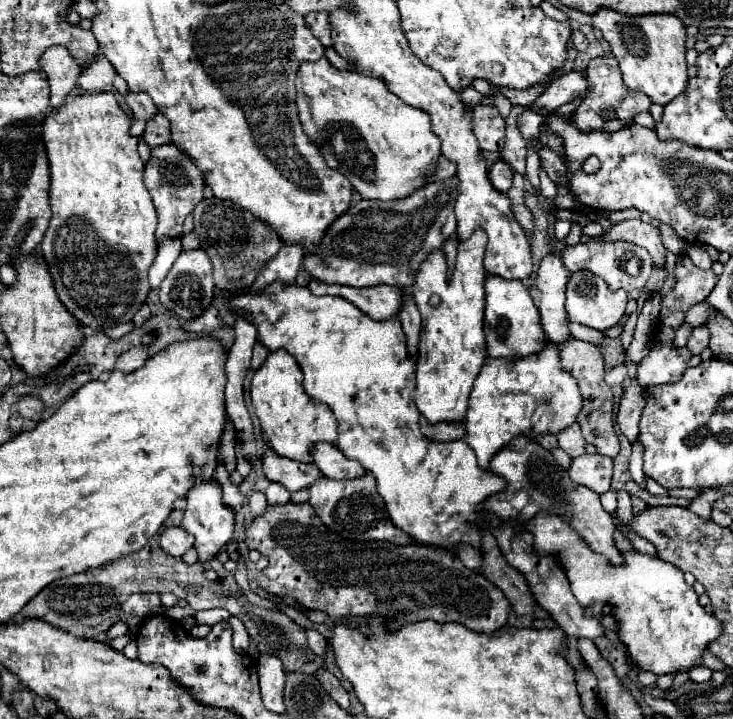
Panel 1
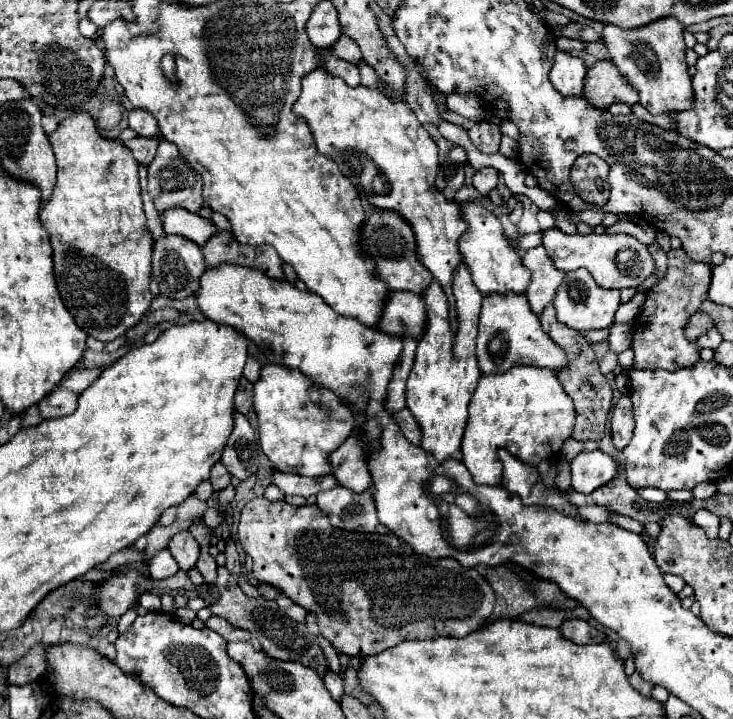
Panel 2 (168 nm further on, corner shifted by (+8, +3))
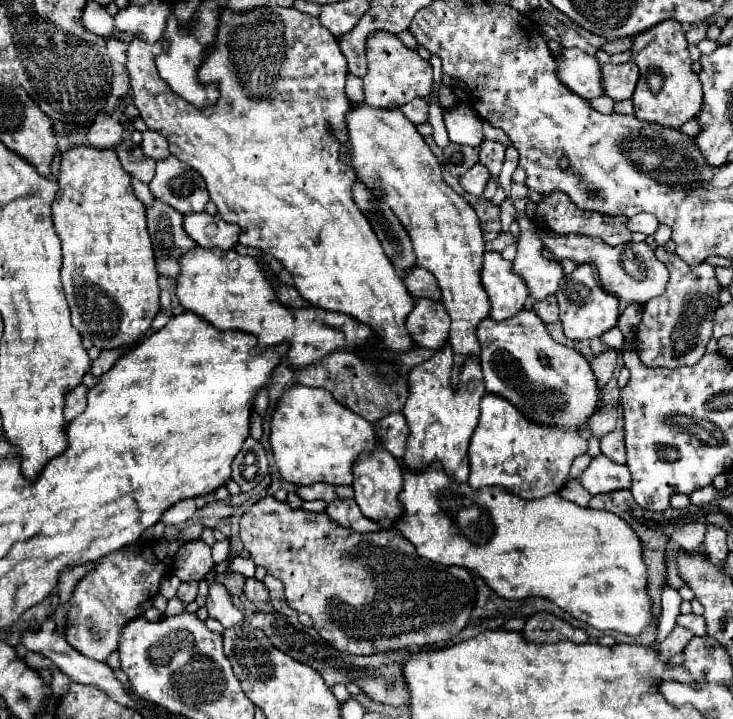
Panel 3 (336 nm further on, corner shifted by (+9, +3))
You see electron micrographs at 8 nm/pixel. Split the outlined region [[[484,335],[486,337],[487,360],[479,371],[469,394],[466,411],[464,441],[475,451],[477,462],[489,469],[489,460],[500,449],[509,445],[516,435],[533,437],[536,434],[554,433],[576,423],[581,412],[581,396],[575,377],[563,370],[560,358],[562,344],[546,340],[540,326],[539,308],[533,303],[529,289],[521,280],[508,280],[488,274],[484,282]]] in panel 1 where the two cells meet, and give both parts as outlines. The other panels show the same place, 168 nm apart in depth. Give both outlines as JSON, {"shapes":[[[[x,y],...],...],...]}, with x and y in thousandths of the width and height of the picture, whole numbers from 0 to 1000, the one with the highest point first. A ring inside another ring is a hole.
{"shapes":[[[[666,381],[660,403],[660,466],[666,495],[703,501],[734,491],[745,469],[737,453],[735,428],[727,421],[722,402],[711,389],[693,389]]],[[[745,473],[734,491],[709,499],[664,495],[645,533],[633,583],[633,613],[648,627],[655,650],[667,652],[671,634],[694,619],[704,605],[760,604],[786,588],[795,552],[784,524],[768,515],[765,485],[767,478]]]]}

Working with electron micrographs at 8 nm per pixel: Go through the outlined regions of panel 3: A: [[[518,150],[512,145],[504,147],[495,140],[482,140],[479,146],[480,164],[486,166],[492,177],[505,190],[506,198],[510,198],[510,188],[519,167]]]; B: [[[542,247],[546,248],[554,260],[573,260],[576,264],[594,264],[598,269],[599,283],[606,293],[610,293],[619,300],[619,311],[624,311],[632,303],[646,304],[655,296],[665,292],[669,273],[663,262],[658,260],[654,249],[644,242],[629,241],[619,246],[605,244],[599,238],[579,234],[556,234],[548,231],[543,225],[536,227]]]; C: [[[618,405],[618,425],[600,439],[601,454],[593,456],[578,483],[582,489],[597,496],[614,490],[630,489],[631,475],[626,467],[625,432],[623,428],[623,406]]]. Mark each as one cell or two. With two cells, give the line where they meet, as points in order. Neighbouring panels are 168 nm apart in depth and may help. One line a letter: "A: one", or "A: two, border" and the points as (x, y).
A: two, border (505, 148), (503, 151), (503, 162), (496, 179)
B: one
C: two, border (601, 454), (603, 453), (614, 461), (624, 464)

